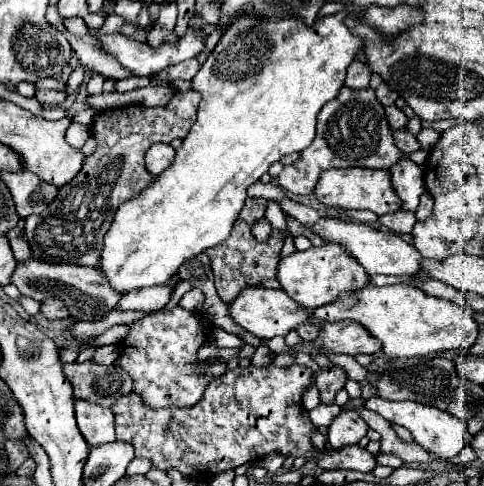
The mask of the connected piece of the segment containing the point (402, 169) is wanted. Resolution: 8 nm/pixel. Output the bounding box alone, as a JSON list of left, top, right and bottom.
[389,158,425,210]

